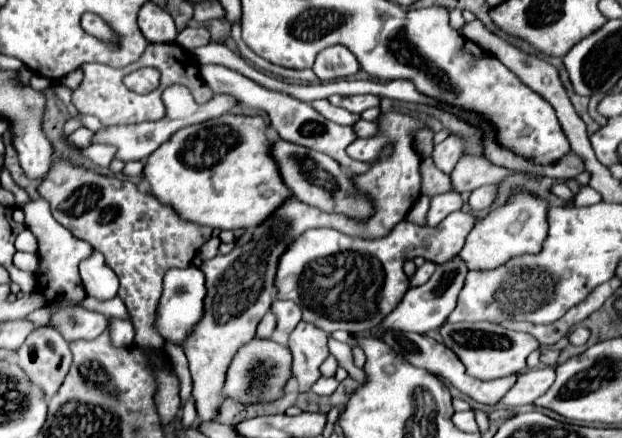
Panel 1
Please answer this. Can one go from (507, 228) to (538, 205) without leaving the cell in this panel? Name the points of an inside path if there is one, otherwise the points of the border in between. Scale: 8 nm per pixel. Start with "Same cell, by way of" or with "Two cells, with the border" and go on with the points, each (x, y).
Same cell, by way of (512, 211)

